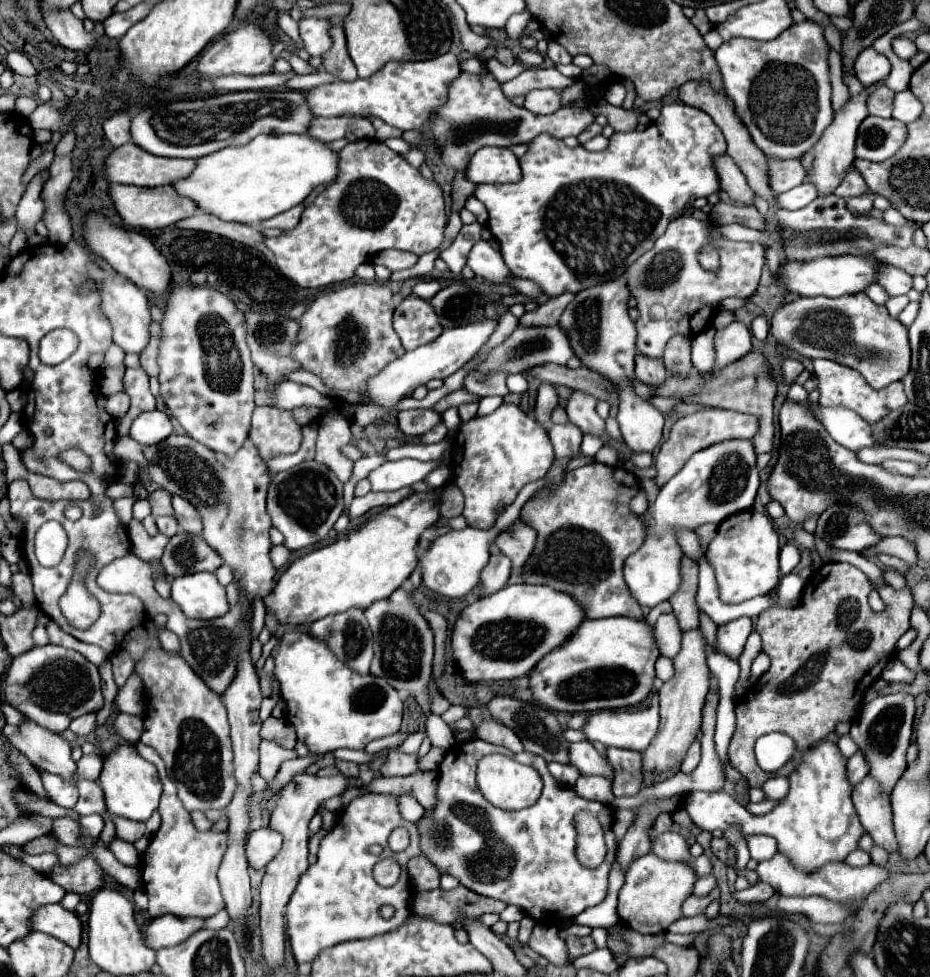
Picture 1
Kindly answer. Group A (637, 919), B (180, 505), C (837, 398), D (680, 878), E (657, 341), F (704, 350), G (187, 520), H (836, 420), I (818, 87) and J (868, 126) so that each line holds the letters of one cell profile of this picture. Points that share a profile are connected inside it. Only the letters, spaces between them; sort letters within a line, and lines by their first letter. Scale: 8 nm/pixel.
A D
B G
C
E
F
H
I
J

